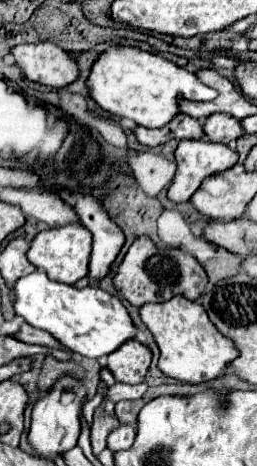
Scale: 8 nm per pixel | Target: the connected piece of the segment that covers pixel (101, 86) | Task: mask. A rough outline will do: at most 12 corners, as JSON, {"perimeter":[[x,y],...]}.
{"perimeter":[[110,47],[88,77],[116,117],[164,127],[180,99],[212,101],[194,73]]}

